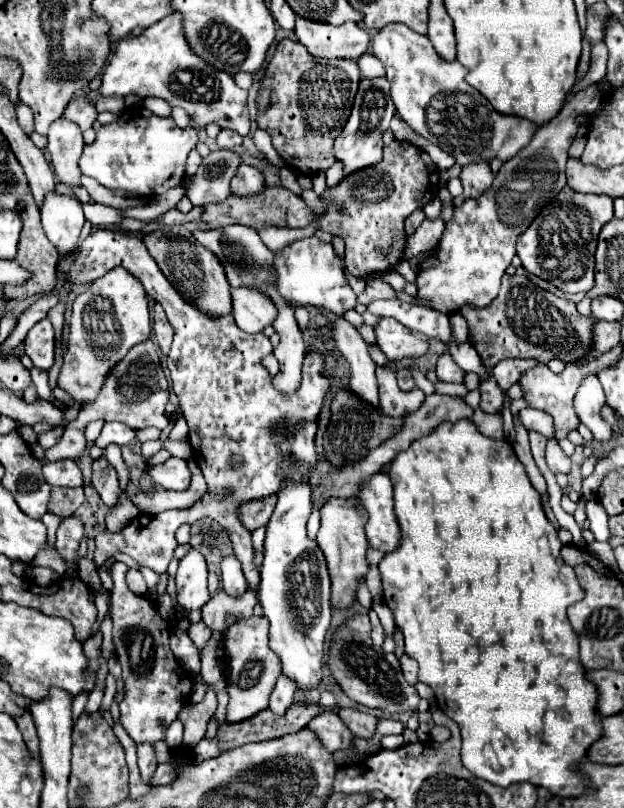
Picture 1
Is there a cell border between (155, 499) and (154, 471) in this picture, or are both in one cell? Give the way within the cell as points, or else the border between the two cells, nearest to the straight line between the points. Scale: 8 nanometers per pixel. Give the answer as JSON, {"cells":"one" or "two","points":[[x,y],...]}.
{"cells":"two","points":[[162,489],[171,491],[184,491],[190,487],[192,473],[191,468],[189,467],[189,461]]}

